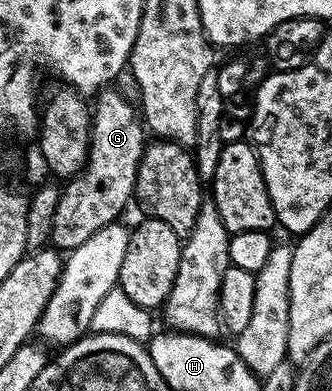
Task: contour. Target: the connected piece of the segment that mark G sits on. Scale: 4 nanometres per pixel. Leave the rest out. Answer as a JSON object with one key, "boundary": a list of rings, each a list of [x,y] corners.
{"boundary":[[[110,90],[99,91],[96,96],[98,101],[92,104],[90,153],[86,156],[86,166],[67,183],[70,184],[67,188],[61,189],[58,197],[58,205],[56,206],[56,214],[52,218],[52,230],[49,238],[49,243],[58,250],[63,250],[62,248],[73,250],[76,246],[88,242],[88,238],[92,238],[92,234],[96,234],[96,230],[115,223],[121,217],[118,215],[125,210],[126,203],[129,200],[131,203],[134,196],[134,183],[138,177],[138,163],[142,161],[144,147],[144,139],[142,140],[144,124],[135,105],[133,108],[118,92],[106,91]]]}

